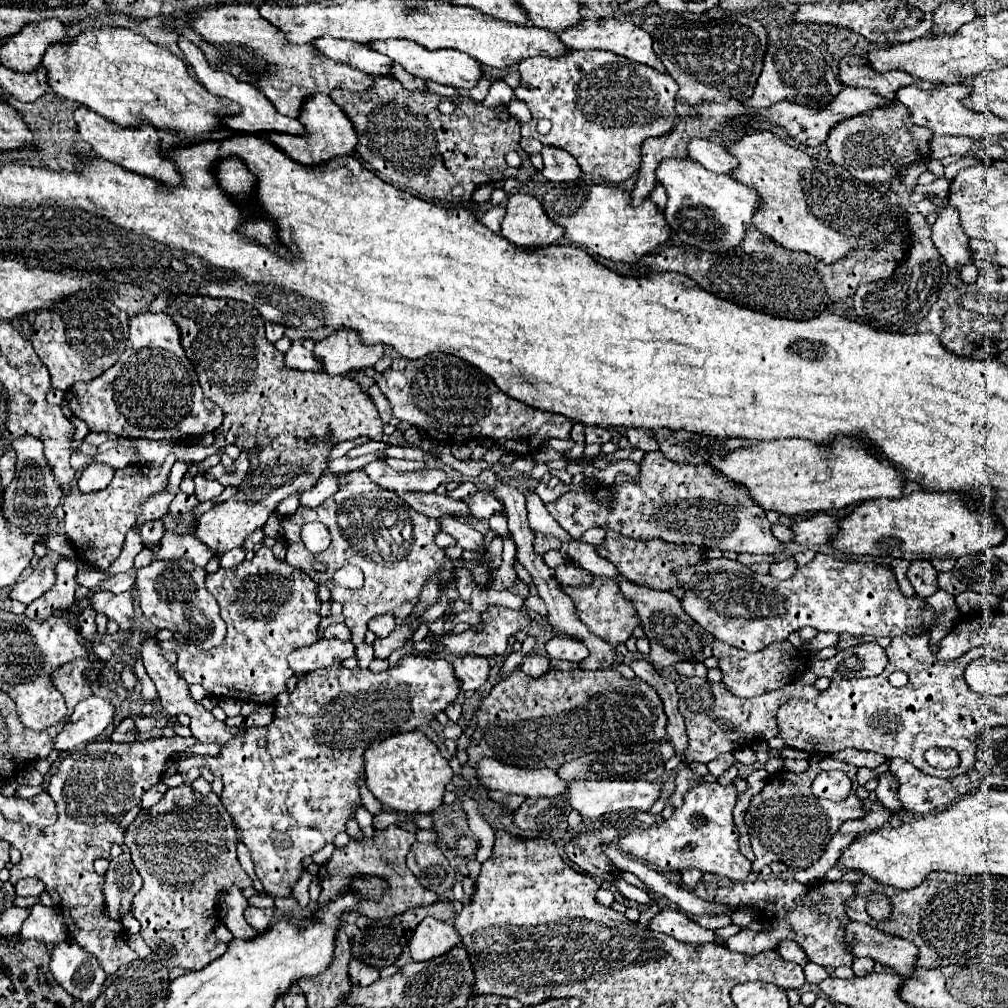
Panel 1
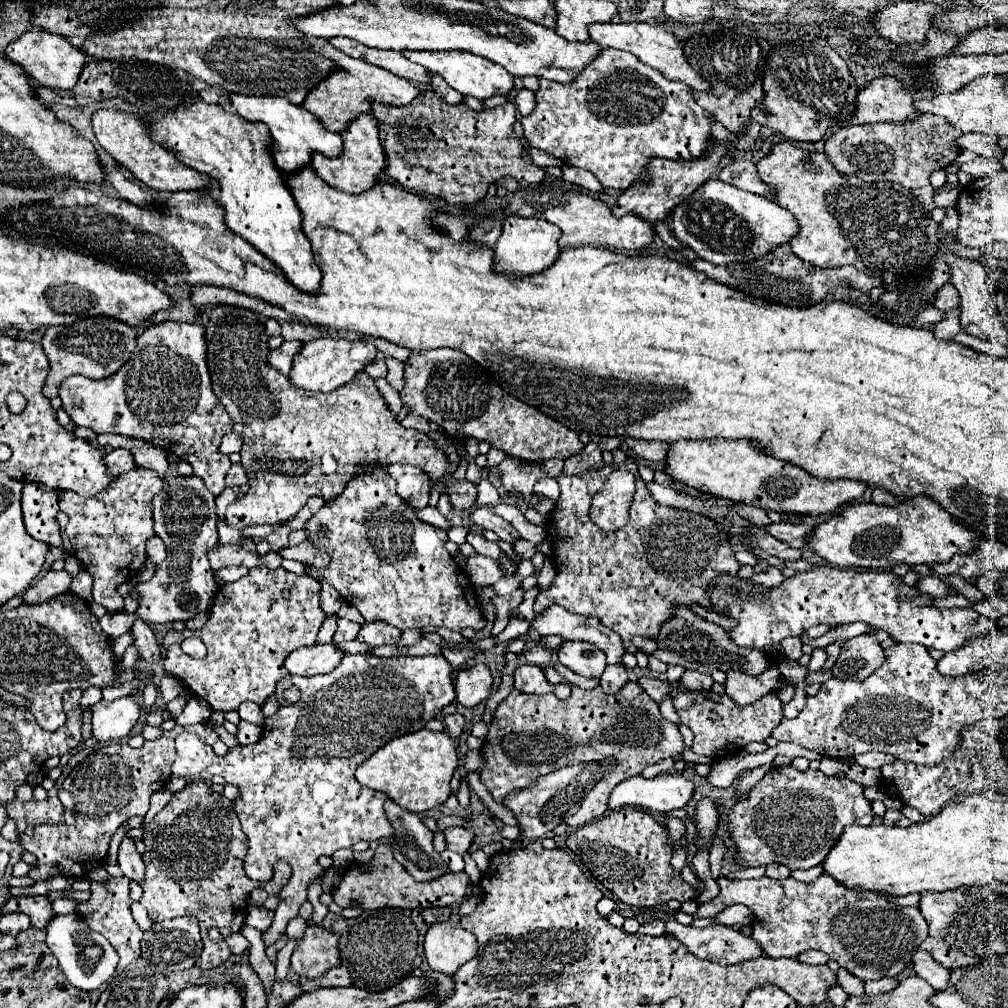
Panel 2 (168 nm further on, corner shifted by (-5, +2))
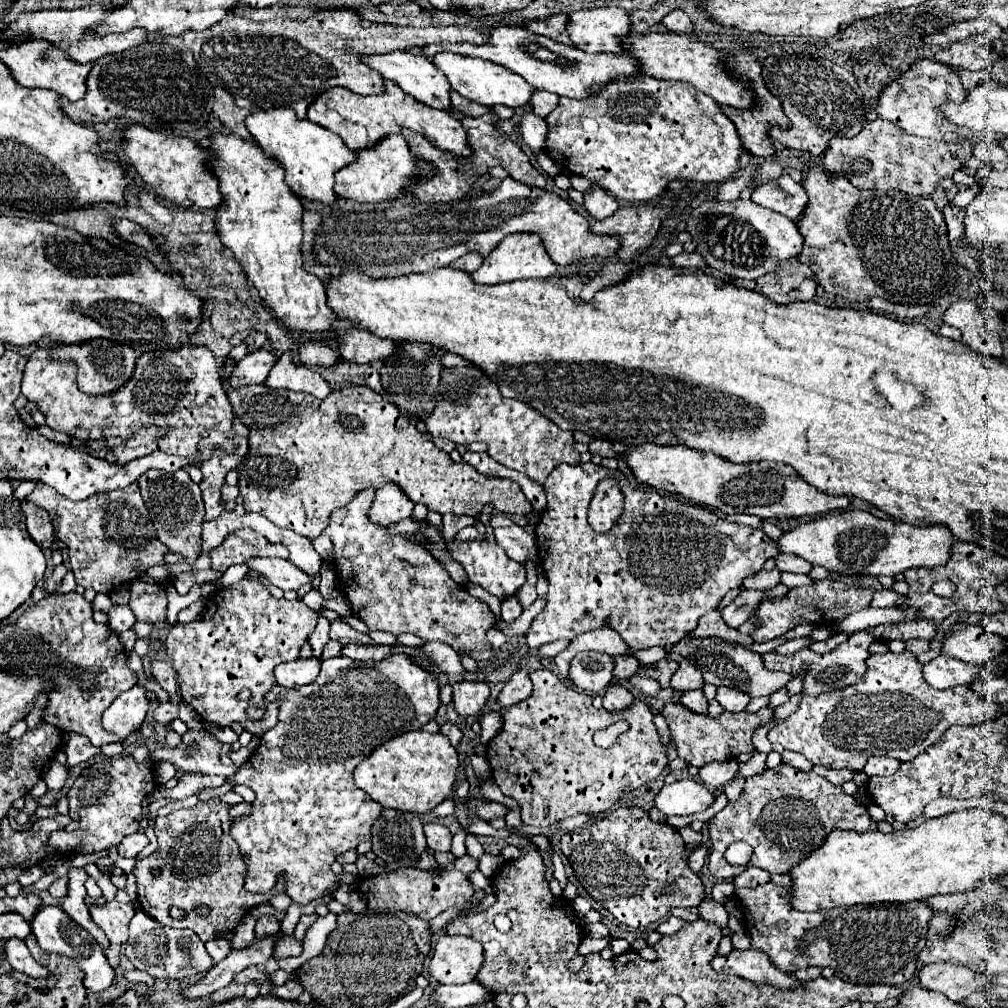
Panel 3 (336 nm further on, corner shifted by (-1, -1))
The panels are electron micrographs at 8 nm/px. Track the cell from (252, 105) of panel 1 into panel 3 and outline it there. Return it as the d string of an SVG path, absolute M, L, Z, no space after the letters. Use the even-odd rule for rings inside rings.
M291 107L277 109L257 109L245 117L245 127L253 139L271 153L285 169L285 183L291 191L309 201L321 201L325 205L335 203L337 195L333 191L333 175L341 167L355 161L355 153L333 131L311 123L309 119L299 119Z

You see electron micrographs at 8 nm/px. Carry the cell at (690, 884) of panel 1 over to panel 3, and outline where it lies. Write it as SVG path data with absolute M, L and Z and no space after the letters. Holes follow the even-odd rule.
M701 903L699 905L699 917L719 923L723 927L723 935L731 935L731 931L727 929L729 915L727 915L727 911L725 911L725 907L721 903Z

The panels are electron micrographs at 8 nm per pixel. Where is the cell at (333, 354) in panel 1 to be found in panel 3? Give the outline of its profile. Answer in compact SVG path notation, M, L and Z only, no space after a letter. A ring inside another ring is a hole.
M285 351L279 357L279 361L271 369L265 383L273 389L305 391L317 399L325 399L333 391L331 385L319 373L315 373L313 367L307 367L303 363L295 363L291 357L291 351Z

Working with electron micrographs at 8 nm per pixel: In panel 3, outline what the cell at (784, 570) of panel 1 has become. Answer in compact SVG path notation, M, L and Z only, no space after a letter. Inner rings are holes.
M743 589L737 599L733 599L727 607L721 609L721 617L723 621L737 629L739 625L743 625L749 615L759 607L759 603L763 601L763 597L769 593L769 589Z

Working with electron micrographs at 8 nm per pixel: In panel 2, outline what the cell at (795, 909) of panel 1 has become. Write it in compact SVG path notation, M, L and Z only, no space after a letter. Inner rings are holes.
M821 874L811 884L803 884L795 878L774 880L767 876L745 880L719 878L717 882L721 894L711 902L701 904L695 918L715 916L719 910L737 902L745 904L757 920L751 936L761 944L767 956L797 958L801 952L821 950L863 982L881 980L883 976L897 978L911 966L911 954L915 954L929 934L929 926L919 908L897 906L873 892L847 890L841 884L835 884L827 874Z

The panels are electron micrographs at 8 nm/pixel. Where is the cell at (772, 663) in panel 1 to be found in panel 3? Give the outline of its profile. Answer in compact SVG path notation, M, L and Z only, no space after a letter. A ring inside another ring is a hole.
M719 687L717 689L717 701L721 703L723 709L727 709L731 713L739 713L739 711L745 711L745 707L749 705L751 697L749 697L749 693L739 691L739 689Z

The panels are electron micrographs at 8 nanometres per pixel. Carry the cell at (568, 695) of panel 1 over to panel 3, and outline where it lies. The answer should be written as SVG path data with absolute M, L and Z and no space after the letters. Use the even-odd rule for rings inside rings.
M551 669L531 671L533 695L511 707L503 707L503 727L487 743L487 761L491 763L491 775L495 777L503 795L513 797L521 807L521 819L525 825L535 825L541 829L555 829L555 825L577 813L601 813L613 807L613 803L623 797L623 789L637 789L649 781L655 781L667 767L667 747L661 741L657 727L653 725L651 709L635 699L625 711L595 709L591 697L579 689L573 689L567 681L561 681ZM627 719L629 731L621 733L617 741L601 749L593 743L593 733L605 729L611 723Z

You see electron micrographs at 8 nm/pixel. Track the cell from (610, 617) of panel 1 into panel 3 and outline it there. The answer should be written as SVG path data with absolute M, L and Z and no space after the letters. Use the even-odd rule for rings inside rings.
M561 463L551 471L551 475L545 481L547 491L547 507L539 517L535 535L537 535L537 547L539 547L539 559L543 565L543 573L549 581L547 591L547 607L533 619L527 637L527 645L537 649L543 643L557 641L557 639L573 639L585 631L599 629L599 627L611 627L615 629L631 649L647 649L653 645L659 647L671 647L677 643L685 633L693 631L697 627L697 621L719 607L725 593L733 587L739 587L741 581L749 575L755 575L763 563L775 555L779 555L777 541L767 537L763 529L731 523L725 519L719 519L715 513L693 507L689 503L677 503L663 495L659 495L653 487L637 487L631 485L629 477L619 473L619 483L625 495L625 507L619 523L609 533L595 533L587 523L587 507L595 493L597 483L603 477L617 477L617 469L607 469L603 465L595 463L577 463L567 465ZM633 539L639 539L635 543L647 543L643 553L645 561L641 557L639 569L631 569L631 551L633 551ZM651 553L657 557L673 559L669 563L671 567L659 567L655 563L655 557L651 559Z

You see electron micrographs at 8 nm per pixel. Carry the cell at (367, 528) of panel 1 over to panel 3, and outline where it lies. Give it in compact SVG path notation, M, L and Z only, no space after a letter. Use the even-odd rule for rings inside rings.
M361 489L345 507L335 509L329 517L325 535L333 541L333 569L337 573L337 587L351 603L351 613L359 617L371 631L389 631L393 635L413 633L425 641L441 641L455 651L467 651L475 661L487 661L491 657L491 643L485 631L495 623L489 607L467 593L467 589L455 583L441 563L431 555L429 539L425 535L393 535L387 525L373 523L369 519L371 503L377 489Z

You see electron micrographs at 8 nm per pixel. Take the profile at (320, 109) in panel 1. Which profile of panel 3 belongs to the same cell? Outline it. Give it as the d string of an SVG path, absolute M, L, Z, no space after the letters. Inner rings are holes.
M387 135L379 139L373 147L365 147L355 151L357 159L349 165L345 165L341 171L335 173L335 193L339 197L359 201L359 203L379 203L379 201L391 201L405 193L405 183L409 175L429 175L433 171L431 163L415 159L409 153L407 141L401 135Z

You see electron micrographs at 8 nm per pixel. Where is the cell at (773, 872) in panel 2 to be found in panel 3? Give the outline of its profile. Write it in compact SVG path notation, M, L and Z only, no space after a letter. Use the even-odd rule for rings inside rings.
M747 867L743 873L739 873L733 883L735 887L757 887L771 881L771 875L759 867Z

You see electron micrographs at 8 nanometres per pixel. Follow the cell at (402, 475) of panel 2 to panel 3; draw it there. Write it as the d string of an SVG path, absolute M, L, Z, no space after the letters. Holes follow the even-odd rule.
M387 481L381 489L377 489L375 503L371 507L371 521L391 525L401 519L411 517L415 503L401 491L401 487L393 481Z

